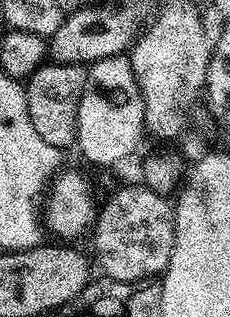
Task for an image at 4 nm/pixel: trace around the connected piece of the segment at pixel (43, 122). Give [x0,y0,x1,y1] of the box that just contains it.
[26,61,87,149]

